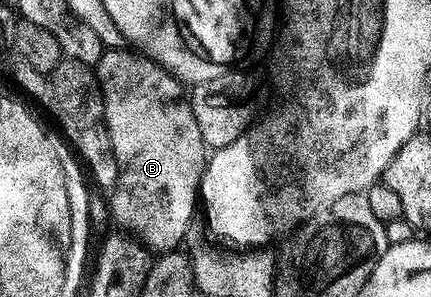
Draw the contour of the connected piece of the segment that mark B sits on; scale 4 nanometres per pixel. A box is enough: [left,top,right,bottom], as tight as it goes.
[94,49,210,253]

